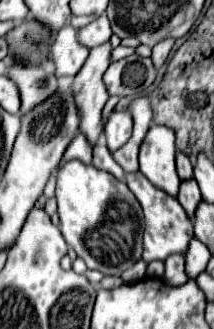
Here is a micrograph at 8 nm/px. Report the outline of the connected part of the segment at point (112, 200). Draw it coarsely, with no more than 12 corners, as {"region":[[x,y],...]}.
{"region":[[70,160],[56,174],[62,236],[90,270],[142,258],[126,182]]}

